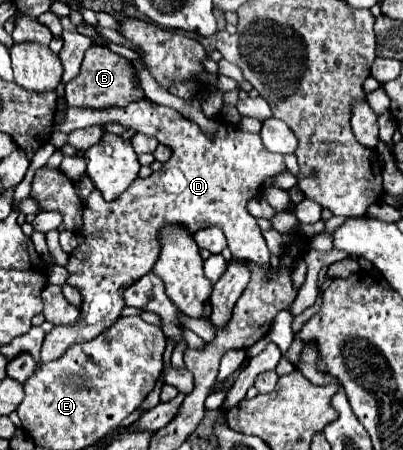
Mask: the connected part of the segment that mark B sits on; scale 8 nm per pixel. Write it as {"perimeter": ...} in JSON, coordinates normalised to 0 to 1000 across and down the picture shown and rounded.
{"perimeter":[[[231,102],[211,116],[196,169],[161,191],[161,222],[171,236],[201,240],[261,240],[261,231],[315,231],[320,222],[340,222],[355,204],[330,196],[330,151],[325,138],[305,124],[275,116],[266,102]]]}

